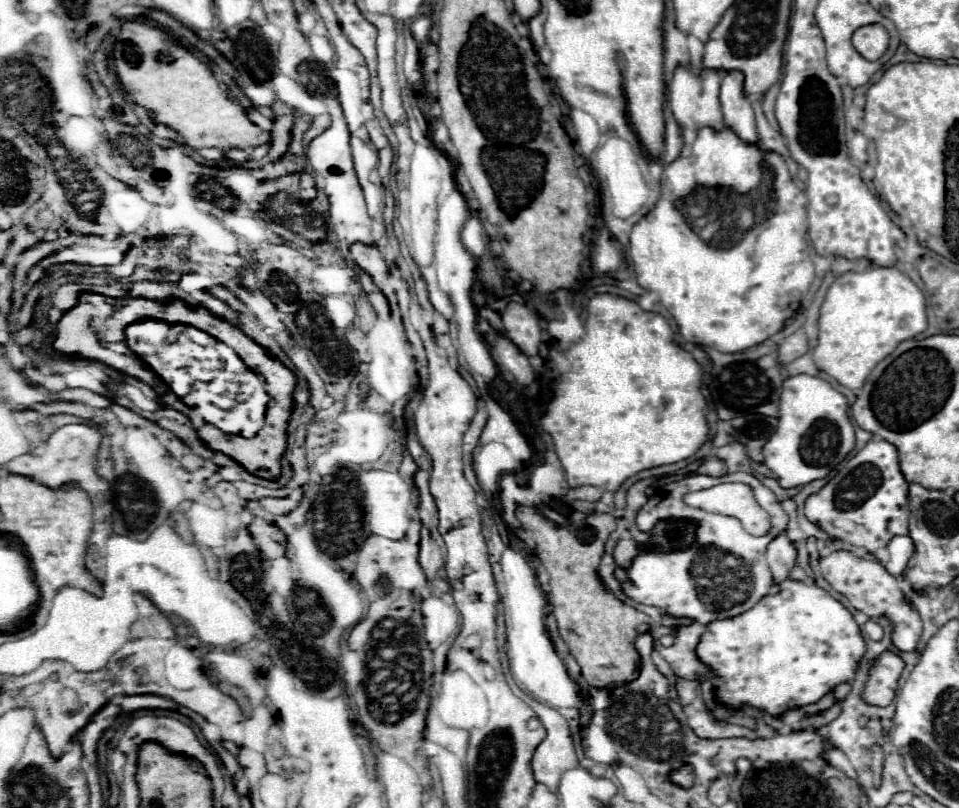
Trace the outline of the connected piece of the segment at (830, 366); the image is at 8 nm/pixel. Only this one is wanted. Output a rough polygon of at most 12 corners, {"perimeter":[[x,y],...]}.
{"perimeter":[[895,267],[843,273],[821,305],[815,365],[859,389],[927,329]]}

